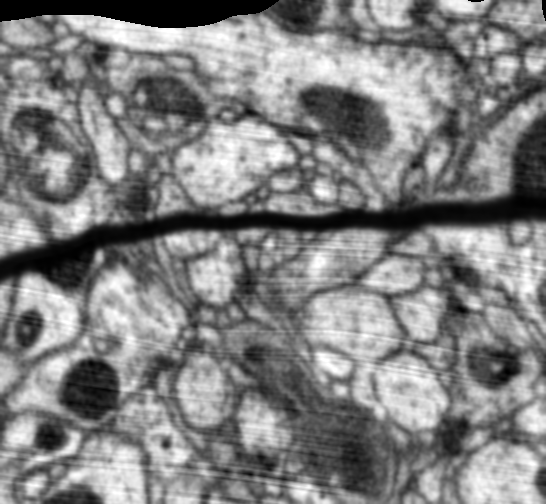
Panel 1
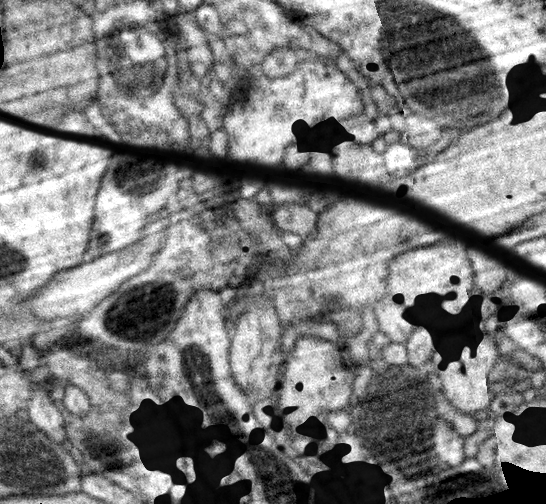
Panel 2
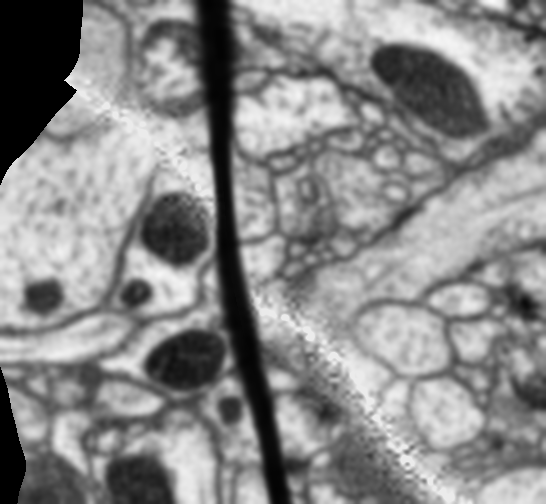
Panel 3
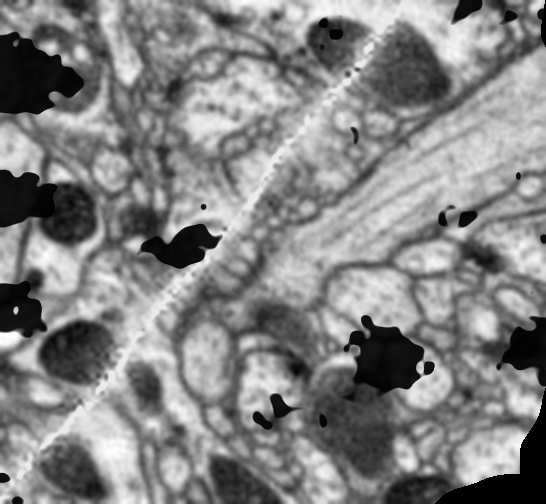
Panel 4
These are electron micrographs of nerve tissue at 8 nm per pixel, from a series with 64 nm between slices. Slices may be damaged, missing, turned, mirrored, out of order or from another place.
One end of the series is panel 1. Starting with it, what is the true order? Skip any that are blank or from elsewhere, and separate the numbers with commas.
1, 3, 4, 2

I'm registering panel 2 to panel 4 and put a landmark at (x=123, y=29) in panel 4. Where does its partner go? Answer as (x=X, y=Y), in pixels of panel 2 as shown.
(x=197, y=19)

